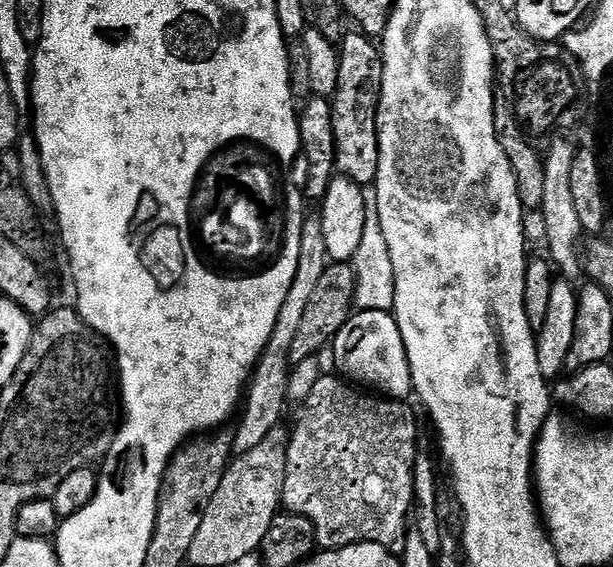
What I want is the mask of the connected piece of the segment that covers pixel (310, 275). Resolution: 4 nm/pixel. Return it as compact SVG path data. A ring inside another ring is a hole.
M308 214L303 221L303 232L301 233L301 257L297 261L297 273L285 301L281 305L281 313L277 317L277 325L271 334L271 340L267 342L267 348L255 365L254 372L249 380L249 386L245 391L245 402L238 416L239 427L234 428L235 445L234 450L239 455L249 453L251 449L261 445L273 429L284 422L283 410L289 404L289 381L293 366L290 363L290 350L293 340L296 338L301 321L304 319L305 309L309 301L313 301L313 293L316 292L317 281L325 273L329 260L325 249L325 233L323 232L323 221L318 214Z

